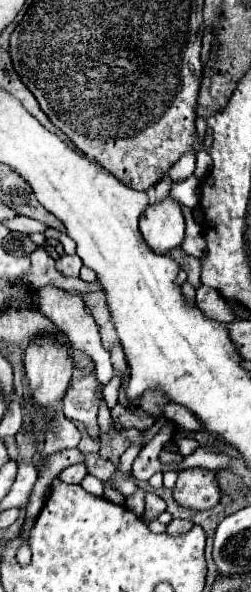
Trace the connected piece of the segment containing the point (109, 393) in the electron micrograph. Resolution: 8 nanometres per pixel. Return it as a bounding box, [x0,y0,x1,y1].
[104,372,120,408]

